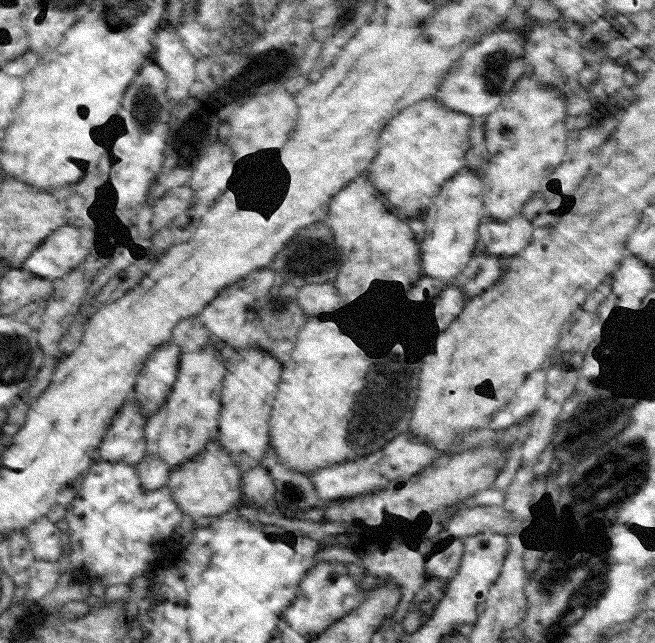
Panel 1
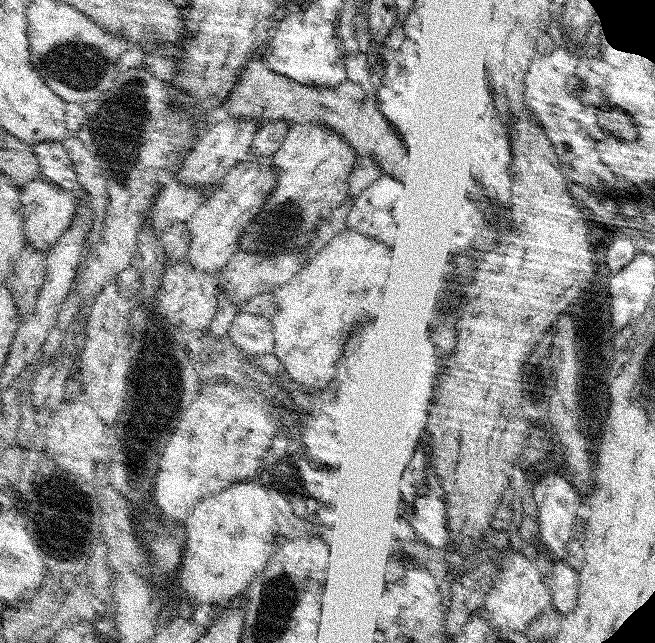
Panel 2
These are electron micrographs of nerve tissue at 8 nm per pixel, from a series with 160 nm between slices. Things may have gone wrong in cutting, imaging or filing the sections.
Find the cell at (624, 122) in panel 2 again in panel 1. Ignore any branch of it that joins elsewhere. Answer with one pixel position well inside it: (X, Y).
(481, 557)

